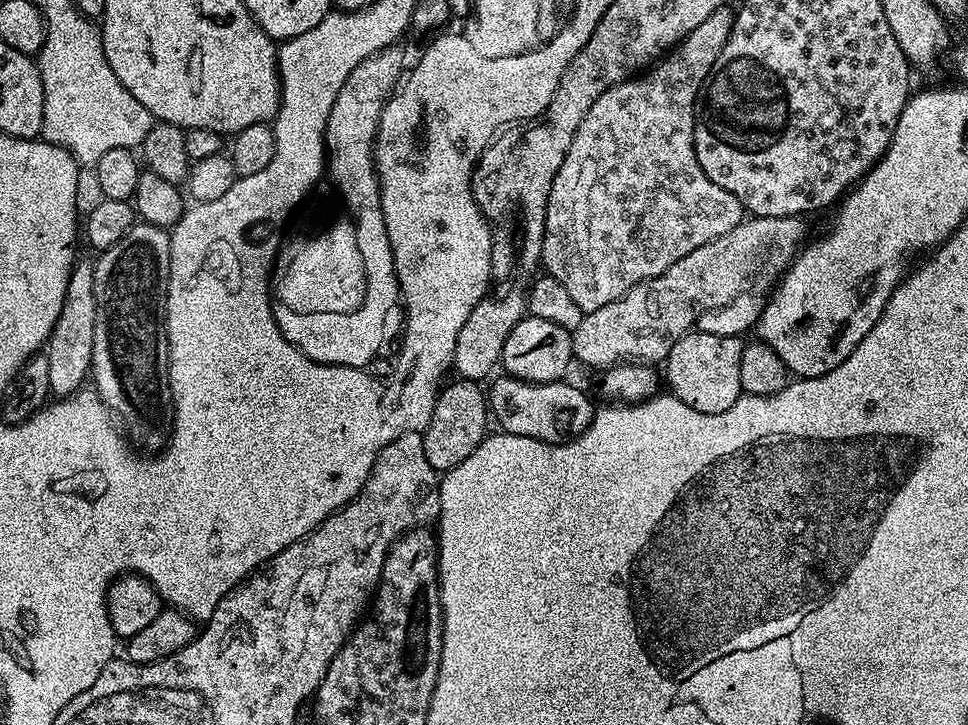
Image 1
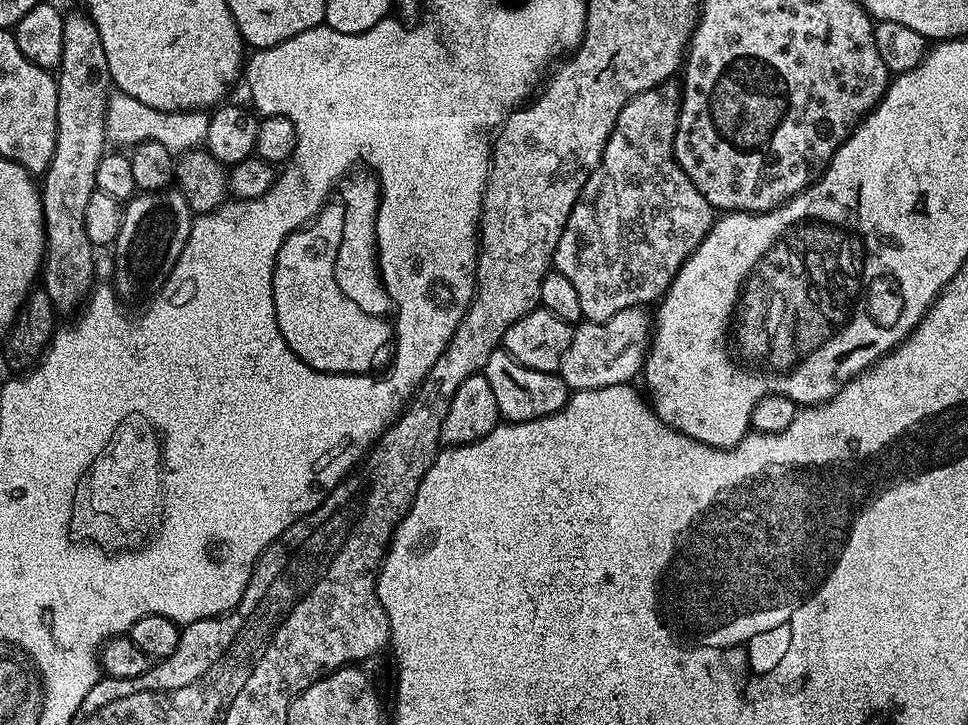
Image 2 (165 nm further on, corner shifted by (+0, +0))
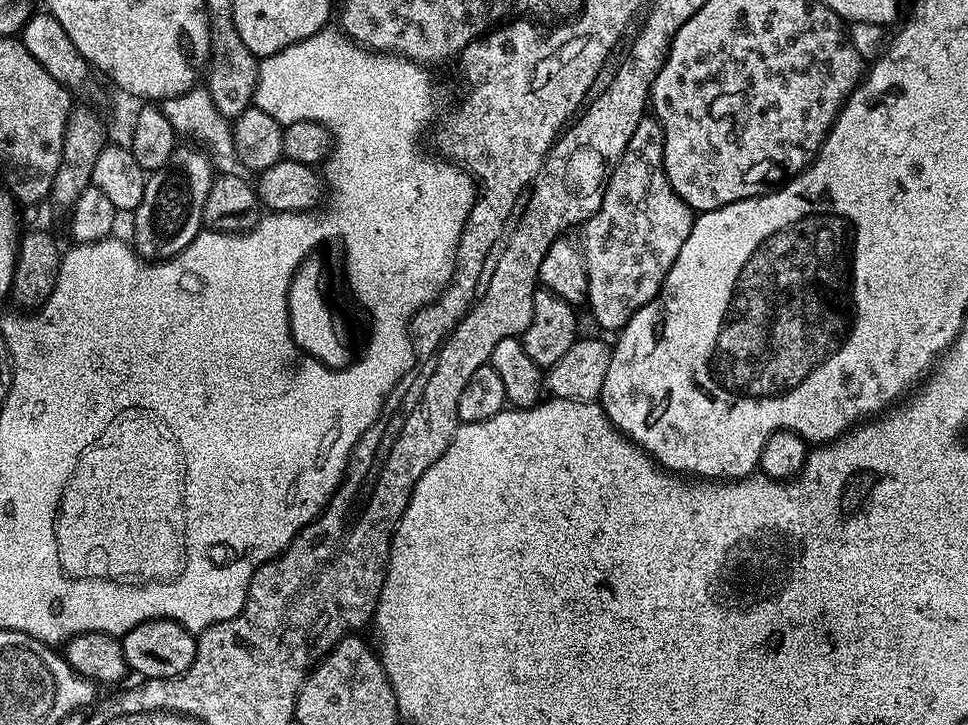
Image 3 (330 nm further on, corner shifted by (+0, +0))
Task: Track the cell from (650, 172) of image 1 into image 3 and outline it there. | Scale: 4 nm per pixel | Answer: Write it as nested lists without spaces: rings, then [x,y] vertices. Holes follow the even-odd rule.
[[[655,118],[640,120],[604,188],[600,211],[582,228],[588,267],[586,308],[602,327],[619,333],[639,308],[659,294],[678,250],[690,238],[693,219],[692,207],[672,189],[664,169],[664,131]]]

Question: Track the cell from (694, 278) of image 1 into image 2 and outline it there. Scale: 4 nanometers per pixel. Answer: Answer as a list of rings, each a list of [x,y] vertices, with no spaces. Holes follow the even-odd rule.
[[[643,307],[627,308],[606,322],[589,320],[575,325],[572,341],[562,354],[559,376],[568,383],[569,389],[598,390],[602,386],[618,386],[635,381],[644,367],[648,345],[652,338],[654,320]]]

